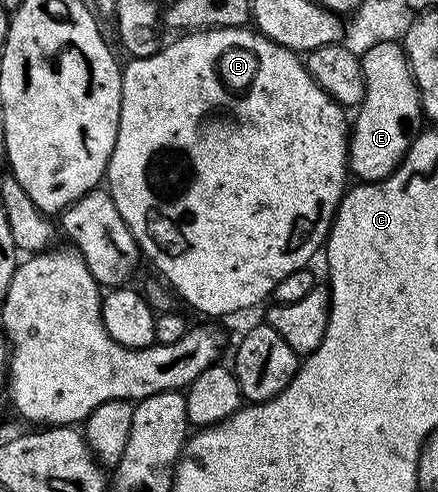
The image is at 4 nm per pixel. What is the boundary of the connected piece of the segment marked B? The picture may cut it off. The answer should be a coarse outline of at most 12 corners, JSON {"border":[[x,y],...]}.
{"border":[[252,28],[120,75],[106,189],[200,314],[321,253],[350,118]]}

